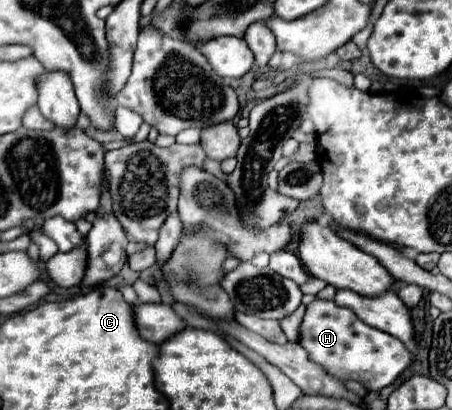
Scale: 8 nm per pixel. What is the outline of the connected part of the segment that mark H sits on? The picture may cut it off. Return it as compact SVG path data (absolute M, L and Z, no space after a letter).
M319 299L307 305L303 323L299 327L299 345L307 351L313 363L321 365L335 379L343 383L359 381L369 391L379 391L391 385L413 359L411 351L399 339L369 327L353 313L353 309Z

